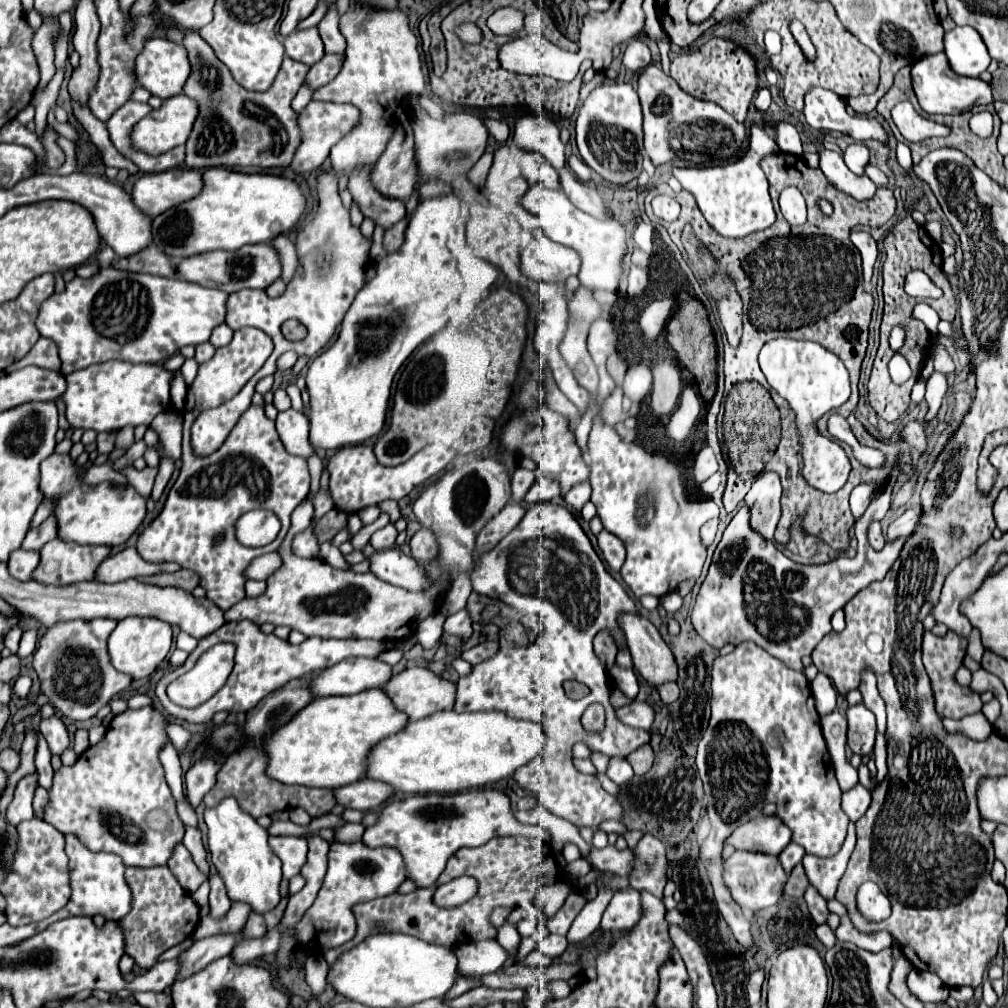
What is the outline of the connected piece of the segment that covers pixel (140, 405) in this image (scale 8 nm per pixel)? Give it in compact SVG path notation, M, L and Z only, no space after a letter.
M116 360L76 370L66 376L66 418L74 428L96 432L120 430L128 424L150 426L154 416L170 406L170 380L172 372L166 372L162 364L130 364Z

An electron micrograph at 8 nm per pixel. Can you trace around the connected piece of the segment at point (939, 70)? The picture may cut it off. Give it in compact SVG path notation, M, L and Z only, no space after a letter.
M944 52L916 60L912 66L912 86L922 110L928 114L962 114L972 110L976 104L994 102L992 86L980 78L960 78L960 74L948 66Z

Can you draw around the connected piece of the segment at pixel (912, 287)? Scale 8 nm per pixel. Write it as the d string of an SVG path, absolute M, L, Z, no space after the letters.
M912 270L912 272L906 276L904 290L908 295L912 297L922 298L922 292L926 289L926 287L929 287L929 291L934 292L935 290L937 293L938 288L934 288L933 286L934 282L930 280L926 273L920 272L920 270Z

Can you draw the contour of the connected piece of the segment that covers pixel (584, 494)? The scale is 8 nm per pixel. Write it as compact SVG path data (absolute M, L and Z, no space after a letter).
M580 482L572 490L568 490L568 494L564 494L564 502L568 506L572 506L574 510L582 510L584 502L588 502L588 500L590 500L590 484L588 482Z

